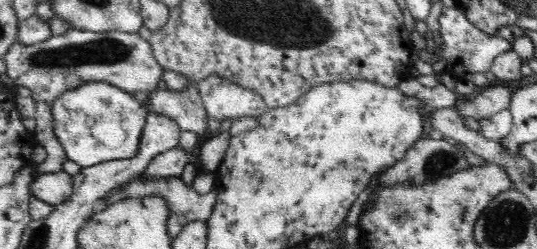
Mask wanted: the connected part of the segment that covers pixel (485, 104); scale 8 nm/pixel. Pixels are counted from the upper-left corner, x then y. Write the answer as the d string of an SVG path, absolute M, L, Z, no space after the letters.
M505 82L489 86L477 94L473 100L459 101L455 106L462 118L484 119L510 108L511 91Z

